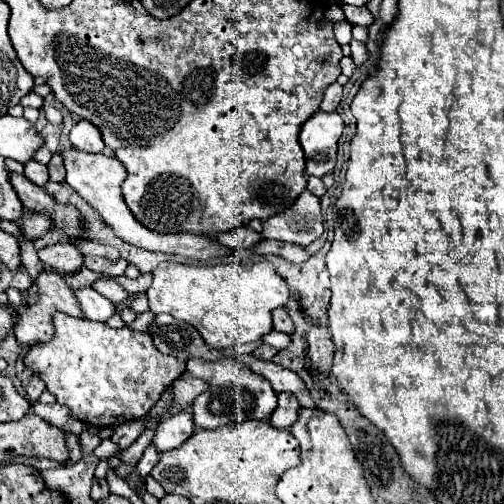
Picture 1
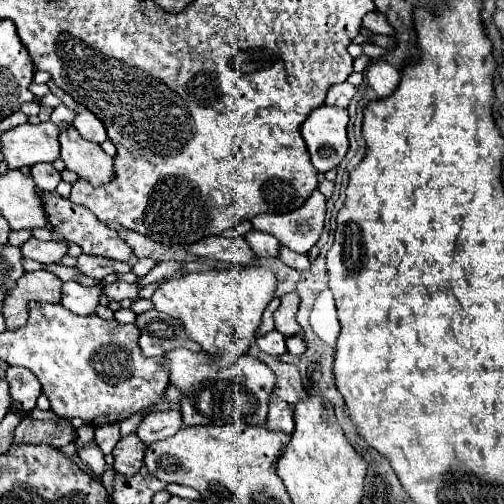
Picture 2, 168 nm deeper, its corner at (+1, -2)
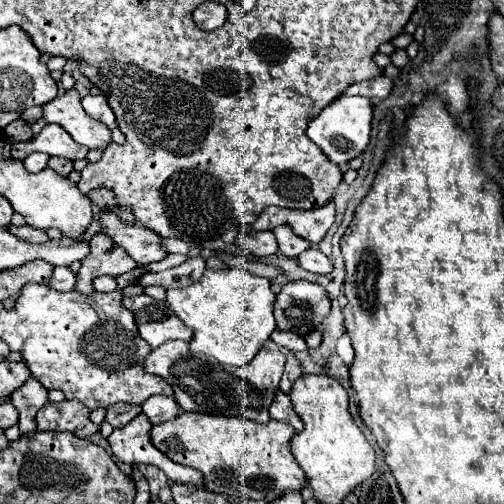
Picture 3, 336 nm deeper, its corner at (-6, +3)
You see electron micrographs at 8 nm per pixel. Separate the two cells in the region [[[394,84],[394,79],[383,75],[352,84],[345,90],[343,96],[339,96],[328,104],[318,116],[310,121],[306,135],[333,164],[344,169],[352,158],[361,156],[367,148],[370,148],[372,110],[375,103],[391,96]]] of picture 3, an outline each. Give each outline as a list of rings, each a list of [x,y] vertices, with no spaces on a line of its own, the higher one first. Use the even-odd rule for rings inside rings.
[[[381,75],[370,80],[352,84],[352,86],[349,86],[349,88],[345,90],[344,95],[364,96],[371,98],[373,103],[379,103],[391,96],[394,84],[394,79]]]
[[[339,96],[308,124],[306,135],[333,164],[341,168],[370,148],[372,110],[375,103],[364,96]]]

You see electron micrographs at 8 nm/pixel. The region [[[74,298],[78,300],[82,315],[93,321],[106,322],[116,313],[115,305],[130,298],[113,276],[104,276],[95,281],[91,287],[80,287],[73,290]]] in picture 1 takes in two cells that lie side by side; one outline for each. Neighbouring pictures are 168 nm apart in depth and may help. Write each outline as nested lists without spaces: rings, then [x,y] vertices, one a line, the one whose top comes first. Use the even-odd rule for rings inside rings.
[[[104,276],[100,280],[95,281],[92,287],[99,295],[103,295],[103,297],[106,297],[114,305],[123,303],[123,301],[130,298],[128,291],[119,285],[113,279],[113,276]]]
[[[92,286],[74,289],[73,294],[78,300],[82,315],[87,319],[106,322],[116,313],[115,305],[103,295],[99,295]]]

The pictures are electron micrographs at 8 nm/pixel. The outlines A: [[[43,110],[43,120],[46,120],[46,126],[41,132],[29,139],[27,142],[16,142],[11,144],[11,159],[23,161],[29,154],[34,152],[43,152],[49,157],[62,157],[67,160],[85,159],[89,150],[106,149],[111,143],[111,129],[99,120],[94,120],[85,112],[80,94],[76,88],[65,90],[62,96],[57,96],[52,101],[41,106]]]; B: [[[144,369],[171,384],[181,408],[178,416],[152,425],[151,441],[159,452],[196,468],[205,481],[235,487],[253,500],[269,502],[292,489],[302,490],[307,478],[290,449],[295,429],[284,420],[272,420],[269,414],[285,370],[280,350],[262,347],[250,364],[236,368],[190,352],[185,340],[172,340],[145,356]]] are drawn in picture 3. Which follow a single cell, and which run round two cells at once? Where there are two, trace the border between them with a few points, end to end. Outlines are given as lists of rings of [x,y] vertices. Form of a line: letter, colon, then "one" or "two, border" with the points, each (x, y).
A: two, border (47, 123), (57, 123), (78, 143), (83, 144), (89, 149)
B: two, border (181, 411), (241, 415), (244, 418), (259, 422), (266, 422), (271, 419)

